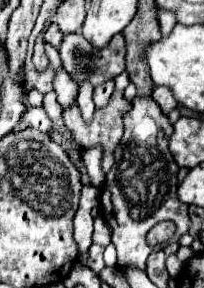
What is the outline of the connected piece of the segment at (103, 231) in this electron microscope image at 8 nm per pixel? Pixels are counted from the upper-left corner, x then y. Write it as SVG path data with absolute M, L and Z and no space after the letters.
M98 216L94 220L94 244L98 246L108 246L110 244L110 226L106 224L106 220L102 216Z

